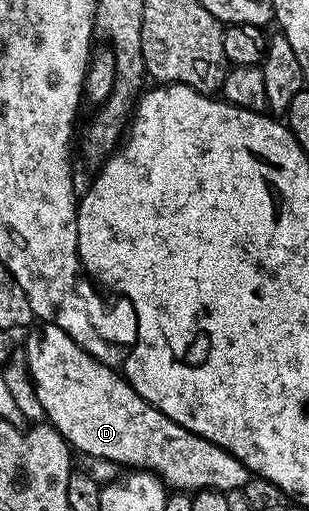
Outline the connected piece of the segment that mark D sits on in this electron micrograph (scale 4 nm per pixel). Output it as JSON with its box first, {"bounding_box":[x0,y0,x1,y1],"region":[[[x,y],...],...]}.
{"bounding_box":[25,322,253,492],"region":[[[44,322],[31,332],[25,349],[35,395],[46,421],[78,453],[80,450],[91,458],[104,458],[127,466],[123,468],[156,474],[175,492],[241,490],[253,477],[237,456],[189,432],[189,428],[181,428],[181,424],[150,406],[122,373],[98,362],[61,328]]]}

